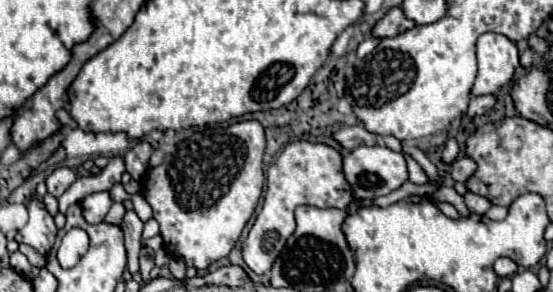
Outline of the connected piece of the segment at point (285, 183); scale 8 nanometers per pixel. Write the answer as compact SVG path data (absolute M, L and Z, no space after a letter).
M311 141L289 143L267 171L267 193L263 199L263 207L245 239L243 261L249 265L253 273L265 275L267 271L271 271L275 259L279 257L287 239L295 231L295 207L313 205L321 209L347 209L351 201L353 191L343 175L343 157L335 147Z

